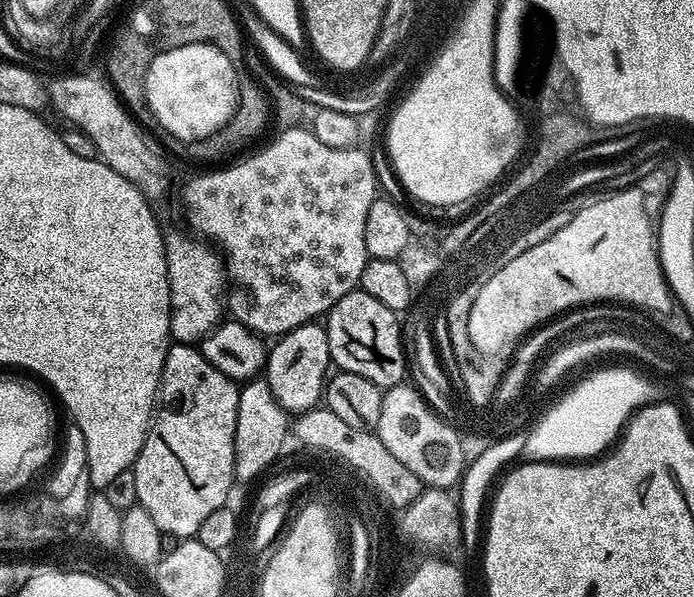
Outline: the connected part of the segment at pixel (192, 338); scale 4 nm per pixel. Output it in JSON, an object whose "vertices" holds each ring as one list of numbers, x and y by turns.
{"vertices":[[169,231,164,242,170,282,170,302,172,303,171,339,190,345,203,340,217,324,221,323,226,312,225,261,211,243,197,239,191,240,180,232]]}

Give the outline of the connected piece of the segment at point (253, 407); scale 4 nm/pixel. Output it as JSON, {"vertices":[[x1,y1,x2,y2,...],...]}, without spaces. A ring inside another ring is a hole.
{"vertices":[[267,379,249,380,240,388,238,422,234,430,234,470,237,480,257,479,284,448,284,439,290,436,290,416,274,398]]}

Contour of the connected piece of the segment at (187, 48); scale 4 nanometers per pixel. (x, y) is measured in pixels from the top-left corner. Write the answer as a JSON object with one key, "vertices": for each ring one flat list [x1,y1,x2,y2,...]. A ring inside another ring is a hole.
{"vertices":[[210,44,184,45,155,53,146,74,146,102,151,119,156,119,174,139,181,142,204,140,226,126,226,122,236,112,239,95,234,66,222,50]]}

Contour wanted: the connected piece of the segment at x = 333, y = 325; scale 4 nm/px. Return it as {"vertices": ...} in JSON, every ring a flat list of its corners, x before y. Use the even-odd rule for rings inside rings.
{"vertices":[[359,290,346,294,326,313,328,355,339,371,362,374,381,390,405,383,406,355,402,339,402,324,397,313,386,310,378,298],[405,374,405,376,404,376]]}

